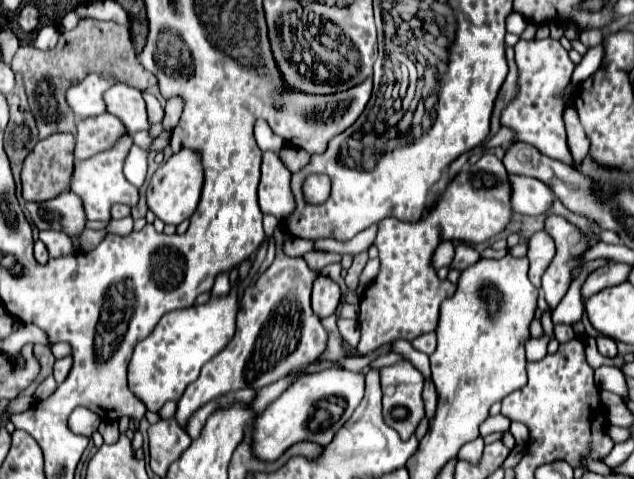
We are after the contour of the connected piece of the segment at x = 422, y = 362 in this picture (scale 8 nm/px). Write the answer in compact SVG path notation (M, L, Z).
M397 340L395 346L393 346L393 352L401 352L407 360L413 365L417 366L421 370L421 374L425 376L425 379L431 377L430 361L429 357L417 350L413 350L411 346L403 346L403 340Z

